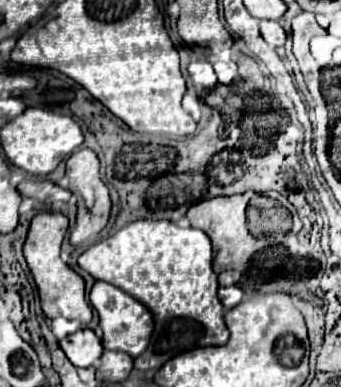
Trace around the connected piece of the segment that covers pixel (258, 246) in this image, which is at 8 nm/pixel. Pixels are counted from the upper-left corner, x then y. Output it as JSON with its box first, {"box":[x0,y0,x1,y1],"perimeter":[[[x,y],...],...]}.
{"box":[188,192,270,274],"perimeter":[[[254,192],[236,194],[236,196],[218,196],[218,198],[204,200],[204,202],[198,202],[198,204],[188,208],[188,220],[190,220],[192,228],[198,228],[198,230],[206,232],[208,238],[212,240],[214,272],[216,274],[220,274],[224,270],[230,270],[230,268],[238,268],[238,266],[246,268],[250,258],[256,252],[270,246],[270,238],[256,238],[248,230],[246,208],[248,208],[248,202],[250,202],[252,196],[254,196]]]}

